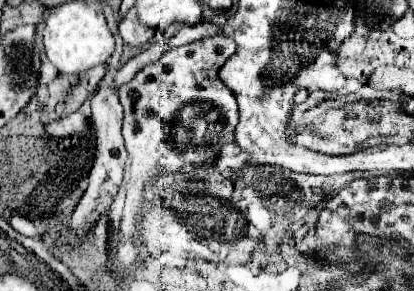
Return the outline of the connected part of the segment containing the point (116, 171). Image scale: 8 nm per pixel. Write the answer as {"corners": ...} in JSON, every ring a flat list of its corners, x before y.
{"corners":[[109,79,101,81,99,91,93,95,91,99,91,111,93,111,93,125,95,125,95,135,97,135,97,157,89,175,89,187,83,195,83,199,79,201,77,209,71,215,71,237,85,237,85,227,93,225,95,221,99,221,101,213,109,209,111,201,115,199,121,179,123,179,123,169,125,169,125,159,127,159,127,151,123,145,123,137,121,137,121,121,123,121,123,107,119,103,119,93,117,89,111,85]]}

